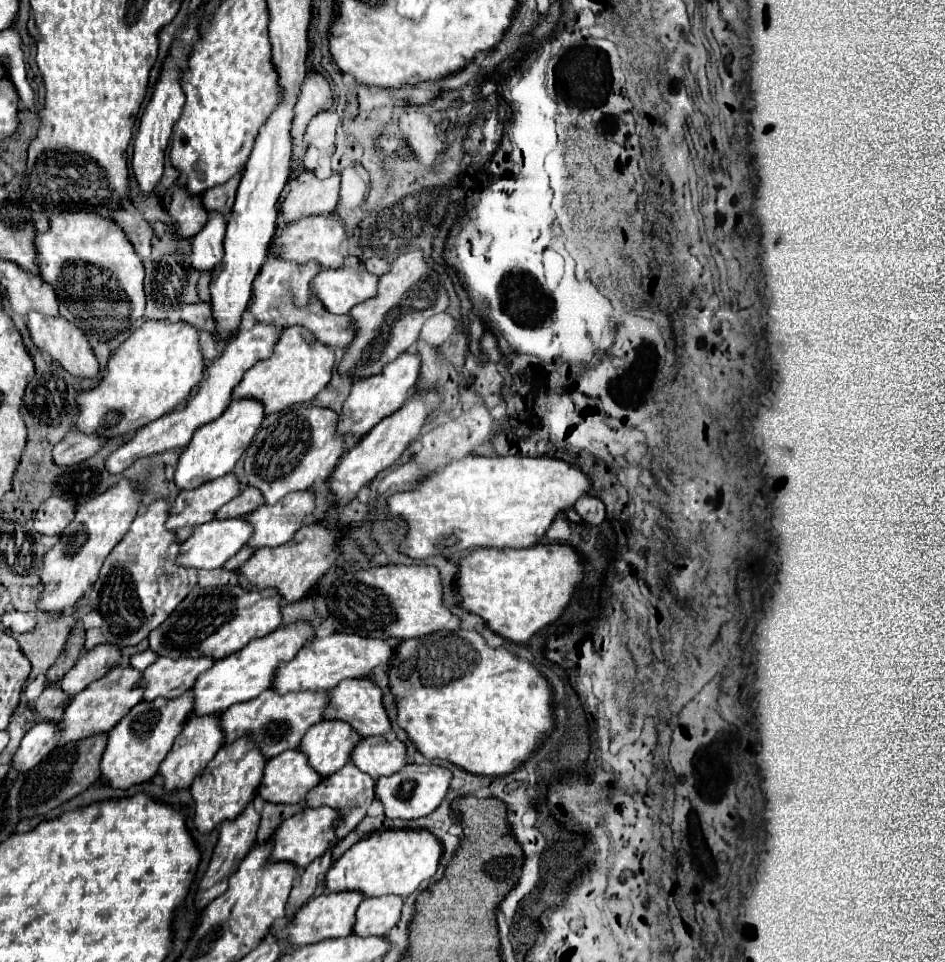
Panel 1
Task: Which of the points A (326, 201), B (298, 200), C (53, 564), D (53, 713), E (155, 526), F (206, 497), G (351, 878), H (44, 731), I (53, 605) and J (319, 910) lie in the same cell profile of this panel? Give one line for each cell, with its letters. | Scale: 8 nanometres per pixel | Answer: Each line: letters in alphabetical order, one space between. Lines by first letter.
A B
C I
D
E
F
G
H
J

